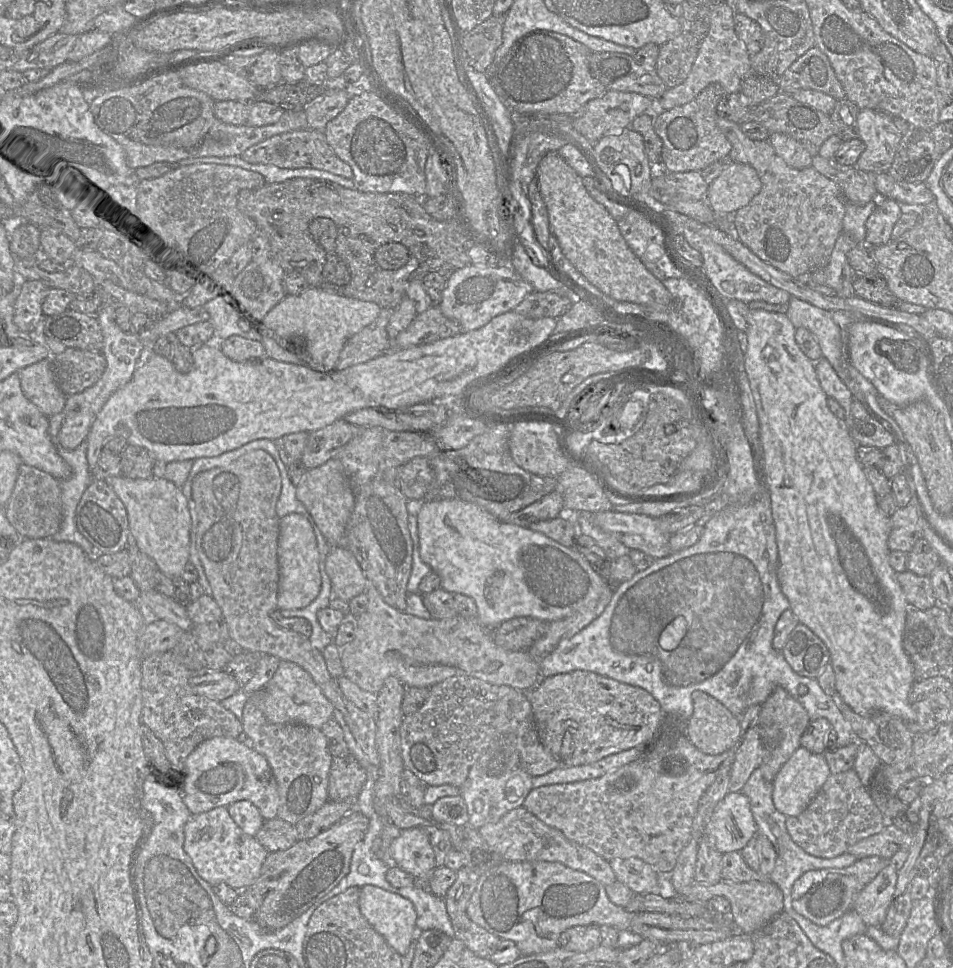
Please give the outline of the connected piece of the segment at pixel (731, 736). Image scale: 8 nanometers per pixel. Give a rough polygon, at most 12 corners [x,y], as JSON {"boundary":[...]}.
{"boundary":[[695,691],[692,716],[680,723],[707,755],[736,748],[740,719]]}

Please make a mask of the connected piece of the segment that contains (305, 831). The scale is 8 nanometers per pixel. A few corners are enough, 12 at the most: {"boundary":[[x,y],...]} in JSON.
{"boundary":[[357,798],[328,800],[295,824],[298,840],[313,838],[353,810]]}

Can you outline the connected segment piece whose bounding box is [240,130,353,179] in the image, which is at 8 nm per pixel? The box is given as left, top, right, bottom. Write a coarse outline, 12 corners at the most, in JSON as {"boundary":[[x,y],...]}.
{"boundary":[[322,130],[275,135],[240,157],[353,179]]}

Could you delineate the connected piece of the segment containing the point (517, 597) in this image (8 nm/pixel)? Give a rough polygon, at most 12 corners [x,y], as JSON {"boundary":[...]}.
{"boundary":[[422,501],[421,560],[487,629],[551,622],[609,579],[477,504]]}

